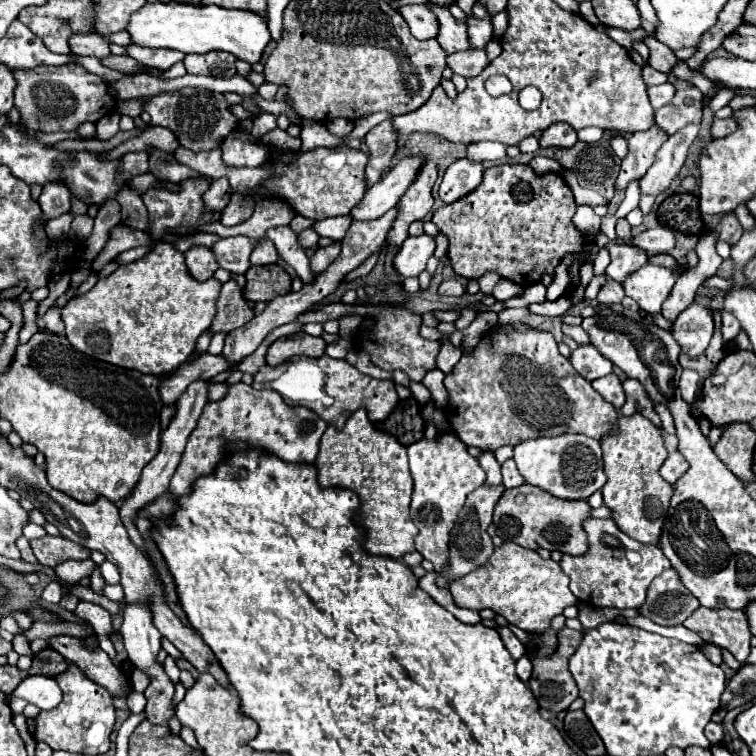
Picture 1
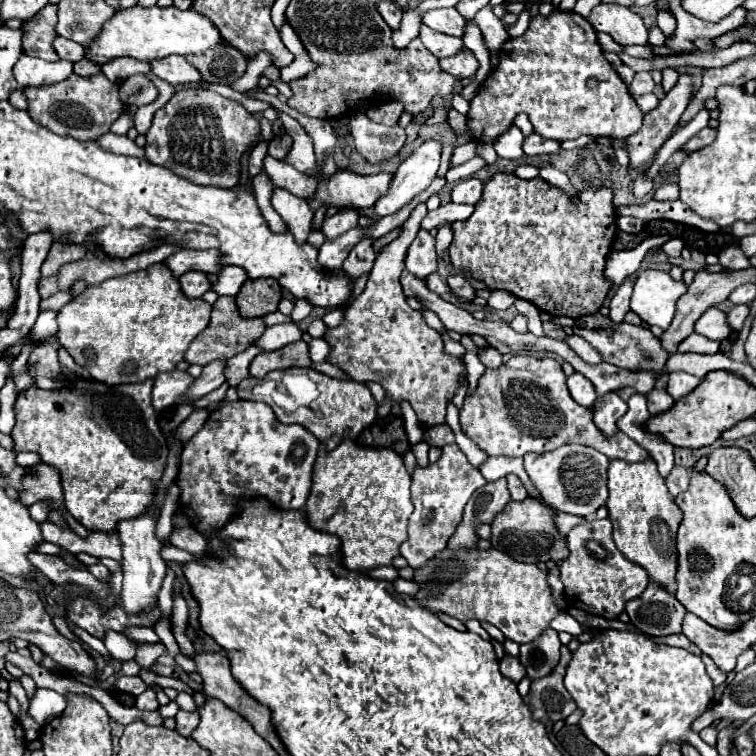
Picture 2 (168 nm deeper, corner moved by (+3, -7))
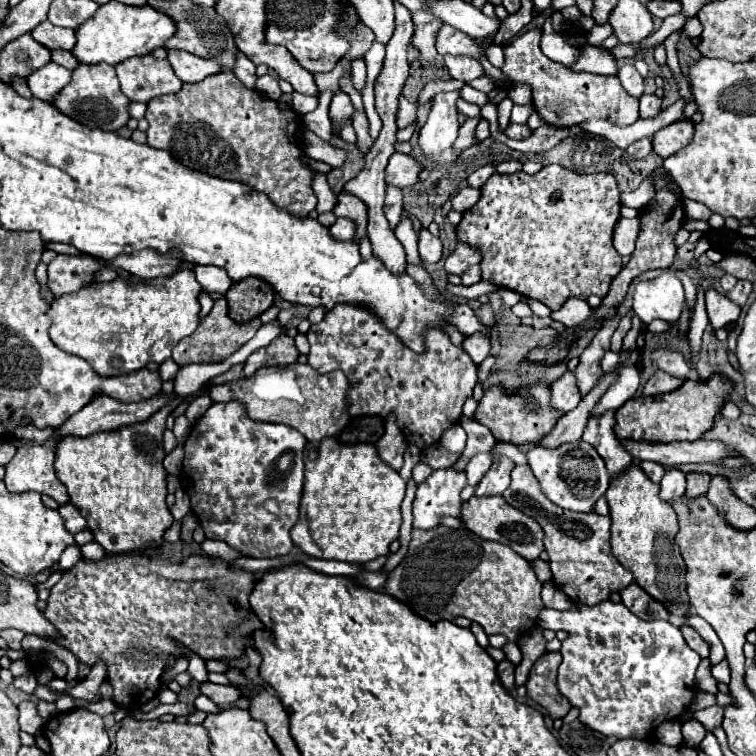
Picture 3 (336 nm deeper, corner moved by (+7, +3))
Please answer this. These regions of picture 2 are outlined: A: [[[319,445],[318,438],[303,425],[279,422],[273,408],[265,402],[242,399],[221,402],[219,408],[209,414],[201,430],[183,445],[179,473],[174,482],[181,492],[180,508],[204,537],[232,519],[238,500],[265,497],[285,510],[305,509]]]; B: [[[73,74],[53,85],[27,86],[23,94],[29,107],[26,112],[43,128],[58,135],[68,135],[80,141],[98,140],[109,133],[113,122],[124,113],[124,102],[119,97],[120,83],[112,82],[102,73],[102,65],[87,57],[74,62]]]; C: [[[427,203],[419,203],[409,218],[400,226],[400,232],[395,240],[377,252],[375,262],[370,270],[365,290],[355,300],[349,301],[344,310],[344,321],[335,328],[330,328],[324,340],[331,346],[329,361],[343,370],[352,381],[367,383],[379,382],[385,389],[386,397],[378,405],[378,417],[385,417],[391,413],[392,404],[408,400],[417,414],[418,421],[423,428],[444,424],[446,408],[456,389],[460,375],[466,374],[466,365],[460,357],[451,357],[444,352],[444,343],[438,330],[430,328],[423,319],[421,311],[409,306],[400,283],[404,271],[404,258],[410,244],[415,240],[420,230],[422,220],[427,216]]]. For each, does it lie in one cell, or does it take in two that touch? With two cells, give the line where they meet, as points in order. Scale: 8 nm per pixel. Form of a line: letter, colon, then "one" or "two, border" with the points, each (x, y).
A: one
B: two, border (74, 73), (80, 75), (101, 73)
C: one

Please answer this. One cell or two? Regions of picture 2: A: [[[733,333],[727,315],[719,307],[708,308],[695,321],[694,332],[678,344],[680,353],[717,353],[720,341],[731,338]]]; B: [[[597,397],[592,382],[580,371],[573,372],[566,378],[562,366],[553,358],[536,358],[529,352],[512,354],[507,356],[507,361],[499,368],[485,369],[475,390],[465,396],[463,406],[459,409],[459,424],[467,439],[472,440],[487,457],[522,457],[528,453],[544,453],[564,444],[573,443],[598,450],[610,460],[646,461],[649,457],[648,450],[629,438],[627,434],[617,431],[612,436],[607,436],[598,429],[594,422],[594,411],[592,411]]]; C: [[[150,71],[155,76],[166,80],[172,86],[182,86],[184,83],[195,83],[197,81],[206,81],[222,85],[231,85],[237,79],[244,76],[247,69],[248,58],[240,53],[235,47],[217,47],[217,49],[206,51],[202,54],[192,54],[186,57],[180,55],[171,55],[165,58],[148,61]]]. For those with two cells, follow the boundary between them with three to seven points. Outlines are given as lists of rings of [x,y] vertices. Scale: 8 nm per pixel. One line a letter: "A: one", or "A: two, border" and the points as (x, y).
A: two, border (694, 332), (707, 337), (719, 341)
B: two, border (566, 378), (565, 385), (572, 399), (581, 405), (591, 407)
C: two, border (186, 57), (199, 72), (202, 80)

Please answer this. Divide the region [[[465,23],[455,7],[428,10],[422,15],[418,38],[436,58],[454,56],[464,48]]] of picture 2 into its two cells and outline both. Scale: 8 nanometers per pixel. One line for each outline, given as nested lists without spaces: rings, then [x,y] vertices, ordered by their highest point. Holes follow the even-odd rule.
[[[438,8],[428,10],[422,15],[422,23],[437,32],[450,36],[464,37],[466,18],[456,8]]]
[[[423,23],[420,26],[418,38],[421,39],[421,43],[425,45],[425,48],[430,50],[438,59],[454,56],[464,48],[462,38],[437,32]]]

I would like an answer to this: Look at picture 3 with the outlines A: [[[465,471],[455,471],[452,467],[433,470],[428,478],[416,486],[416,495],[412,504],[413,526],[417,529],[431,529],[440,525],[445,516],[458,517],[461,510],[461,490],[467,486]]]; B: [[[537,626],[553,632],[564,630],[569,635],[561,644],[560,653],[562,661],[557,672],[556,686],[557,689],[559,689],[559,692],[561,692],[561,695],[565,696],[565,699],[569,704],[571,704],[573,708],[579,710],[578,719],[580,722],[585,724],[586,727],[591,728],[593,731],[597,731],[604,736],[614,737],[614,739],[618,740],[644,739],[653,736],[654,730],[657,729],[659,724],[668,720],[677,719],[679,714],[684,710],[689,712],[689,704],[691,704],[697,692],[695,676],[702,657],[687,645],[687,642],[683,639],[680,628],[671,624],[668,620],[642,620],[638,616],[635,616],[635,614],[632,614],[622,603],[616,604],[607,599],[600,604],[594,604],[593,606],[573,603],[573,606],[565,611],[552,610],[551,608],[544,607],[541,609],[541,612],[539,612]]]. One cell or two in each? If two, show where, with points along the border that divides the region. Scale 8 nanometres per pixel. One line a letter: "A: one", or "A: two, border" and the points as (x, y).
A: one
B: one

